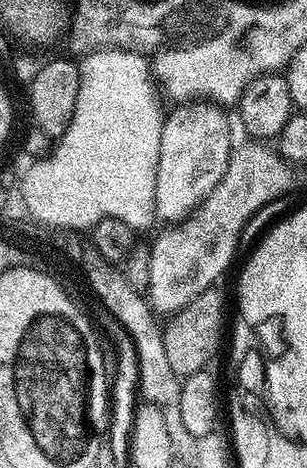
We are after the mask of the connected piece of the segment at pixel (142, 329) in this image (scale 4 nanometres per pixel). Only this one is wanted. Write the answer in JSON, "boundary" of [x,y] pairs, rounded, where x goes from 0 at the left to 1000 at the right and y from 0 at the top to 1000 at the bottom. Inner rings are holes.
{"boundary":[[[313,560],[293,566],[293,596],[287,620],[306,622],[329,637],[326,654],[371,684],[394,690],[401,703],[436,731],[440,754],[450,759],[450,823],[453,844],[469,859],[518,865],[531,882],[531,900],[544,900],[550,932],[567,949],[619,944],[622,932],[596,912],[596,891],[583,887],[583,840],[590,838],[593,803],[557,788],[544,771],[544,746],[531,737],[537,718],[528,692],[511,692],[515,675],[505,671],[482,637],[443,624],[417,609],[404,577],[384,575],[365,560]],[[381,575],[381,579],[378,579]],[[511,679],[511,682],[508,682]]]}

